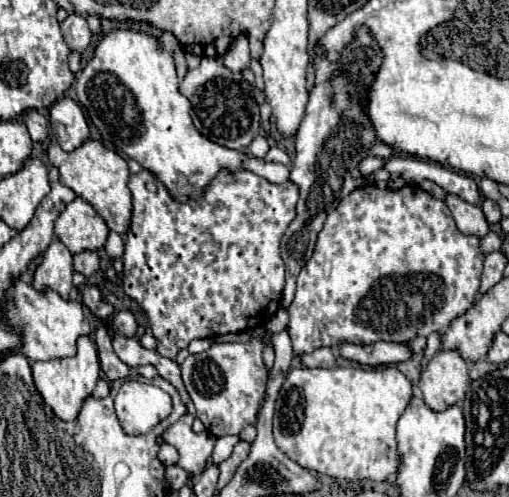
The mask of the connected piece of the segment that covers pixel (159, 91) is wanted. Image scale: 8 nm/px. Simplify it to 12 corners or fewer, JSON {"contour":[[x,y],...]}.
{"contour":[[105,34],[75,88],[103,140],[177,202],[223,168],[273,184],[287,166],[193,126],[173,58]]}

